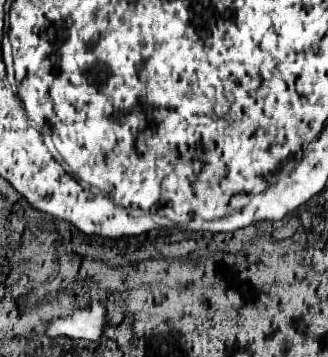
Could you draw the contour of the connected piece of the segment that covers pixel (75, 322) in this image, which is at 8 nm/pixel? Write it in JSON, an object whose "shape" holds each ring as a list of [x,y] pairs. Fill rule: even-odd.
{"shape":[[[91,303],[89,309],[75,311],[71,317],[65,319],[53,319],[49,323],[47,335],[59,337],[67,335],[71,339],[99,339],[101,329],[105,325],[105,305],[103,303]]]}

